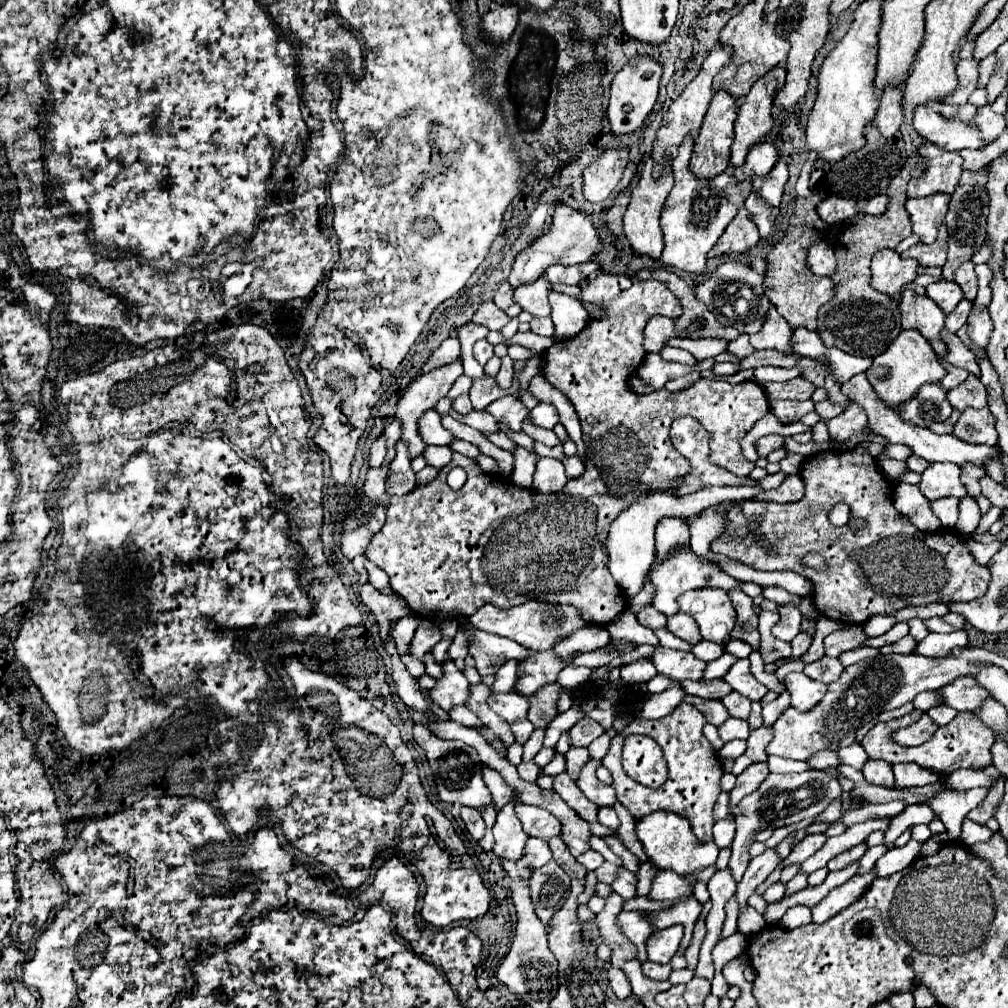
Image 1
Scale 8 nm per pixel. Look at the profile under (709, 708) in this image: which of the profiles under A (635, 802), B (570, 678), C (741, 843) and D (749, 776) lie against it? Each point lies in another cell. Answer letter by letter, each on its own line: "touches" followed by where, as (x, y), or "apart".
A: touches (697, 709)
B: apart
C: apart
D: apart

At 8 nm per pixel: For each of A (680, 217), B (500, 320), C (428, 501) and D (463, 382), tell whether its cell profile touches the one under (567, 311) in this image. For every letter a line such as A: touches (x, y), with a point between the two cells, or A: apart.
A: apart
B: apart
C: touches (574, 335)
D: apart

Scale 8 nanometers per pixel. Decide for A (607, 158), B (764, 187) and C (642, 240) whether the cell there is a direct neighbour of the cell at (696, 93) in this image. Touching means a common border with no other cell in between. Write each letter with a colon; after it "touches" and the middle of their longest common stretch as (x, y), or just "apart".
A: apart
B: apart
C: touches (653, 168)

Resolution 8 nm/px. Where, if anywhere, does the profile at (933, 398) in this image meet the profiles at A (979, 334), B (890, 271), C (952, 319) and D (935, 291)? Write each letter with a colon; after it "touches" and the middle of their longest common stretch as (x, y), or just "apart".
A: apart
B: apart
C: apart
D: apart

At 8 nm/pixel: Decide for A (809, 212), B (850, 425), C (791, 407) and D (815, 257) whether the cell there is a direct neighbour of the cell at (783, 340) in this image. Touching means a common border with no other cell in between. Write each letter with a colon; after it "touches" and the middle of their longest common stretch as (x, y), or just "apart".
A: touches (782, 316)
B: apart
C: apart
D: apart

